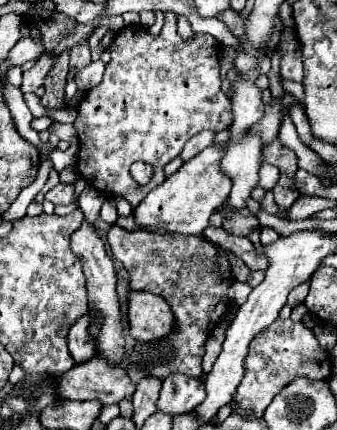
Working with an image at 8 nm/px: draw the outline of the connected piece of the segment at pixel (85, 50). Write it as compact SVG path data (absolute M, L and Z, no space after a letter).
M85 43L85 47L75 47L71 51L71 69L83 69L91 63L91 51L89 51L89 45Z

